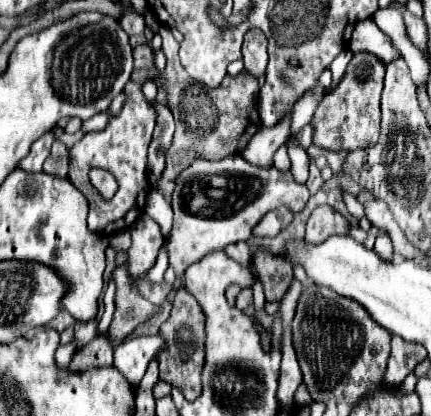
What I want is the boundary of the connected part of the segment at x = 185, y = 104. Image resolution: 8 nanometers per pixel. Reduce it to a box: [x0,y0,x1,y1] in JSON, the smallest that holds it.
[133,26,261,196]

